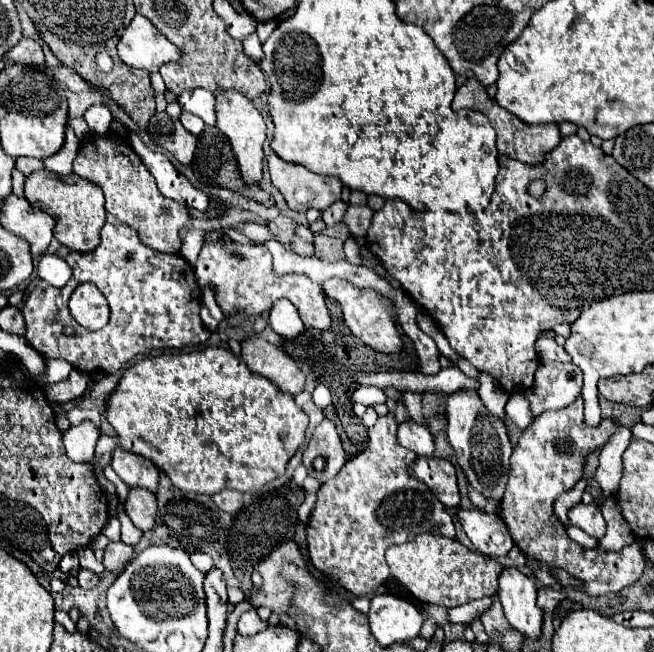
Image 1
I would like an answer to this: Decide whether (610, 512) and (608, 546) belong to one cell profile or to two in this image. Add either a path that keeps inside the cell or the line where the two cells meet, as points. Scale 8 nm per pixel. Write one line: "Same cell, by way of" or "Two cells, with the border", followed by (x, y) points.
Same cell, by way of (614, 527)

